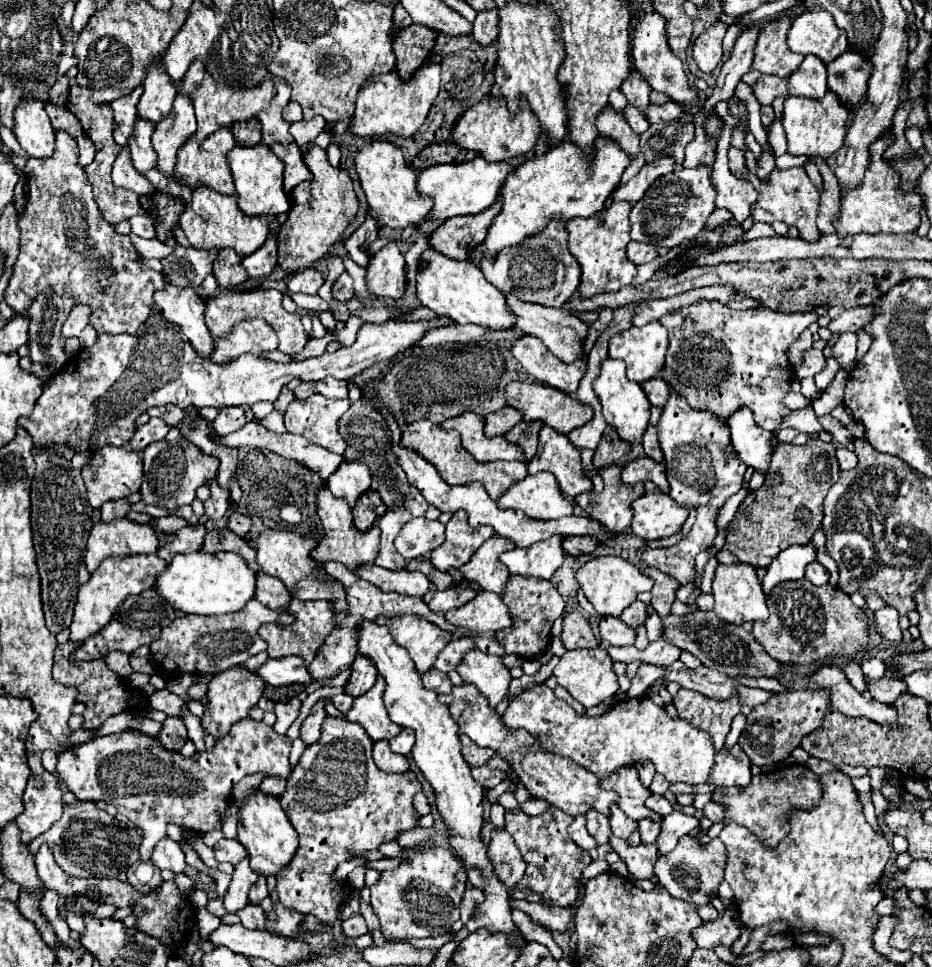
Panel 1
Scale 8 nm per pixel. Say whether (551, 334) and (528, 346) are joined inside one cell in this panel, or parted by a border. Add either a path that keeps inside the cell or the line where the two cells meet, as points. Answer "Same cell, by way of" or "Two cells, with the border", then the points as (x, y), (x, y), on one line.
Two cells, with the border (525, 335), (534, 335), (542, 339), (545, 347), (552, 354), (558, 356), (560, 360), (565, 361), (565, 363), (571, 364), (578, 358), (586, 357)

